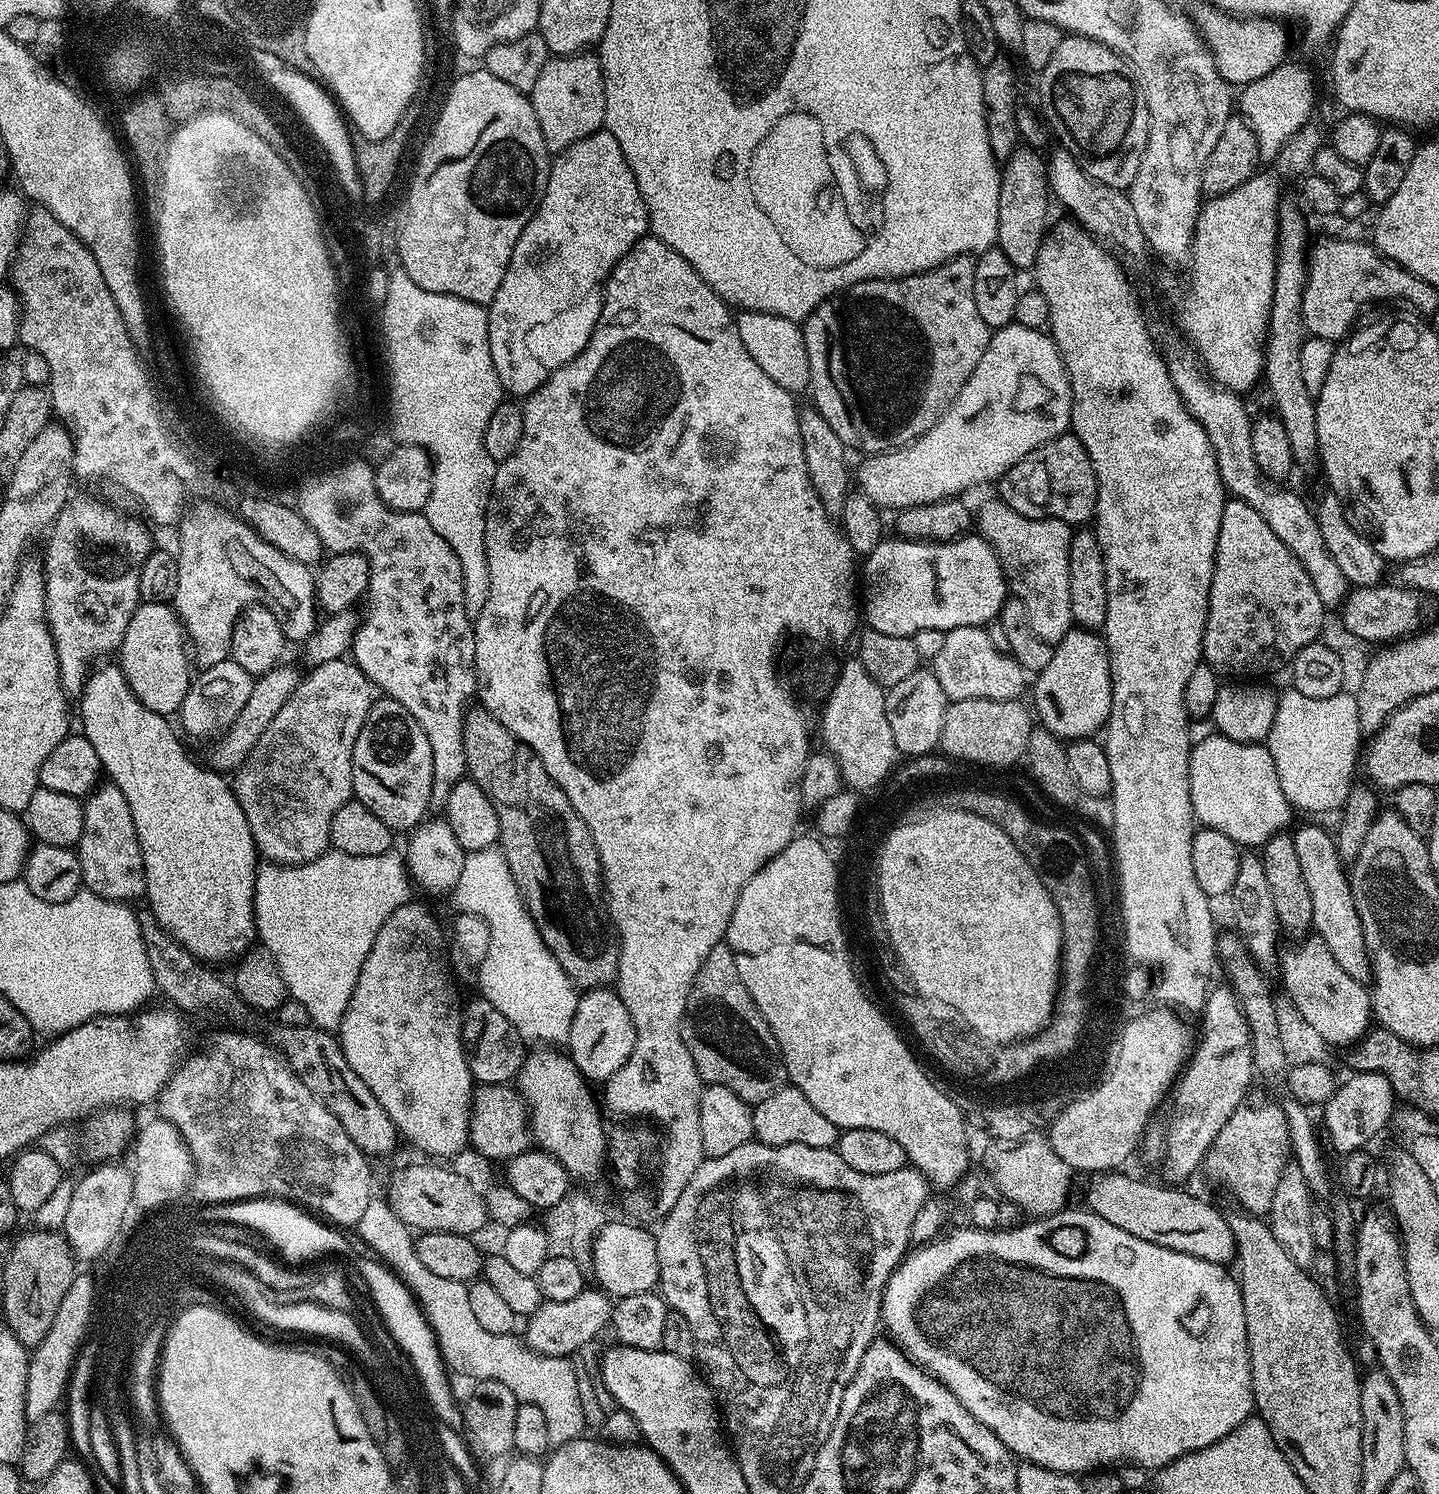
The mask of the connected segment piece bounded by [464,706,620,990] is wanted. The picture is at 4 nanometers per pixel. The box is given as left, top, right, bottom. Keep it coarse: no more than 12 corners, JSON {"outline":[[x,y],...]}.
{"outline":[[465,711],[468,776],[542,942],[611,985],[598,846],[542,758]]}

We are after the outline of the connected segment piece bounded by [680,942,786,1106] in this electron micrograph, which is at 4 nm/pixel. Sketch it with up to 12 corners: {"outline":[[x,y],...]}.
{"outline":[[714,946],[680,1033],[705,1085],[749,1106],[785,1087],[732,947]]}

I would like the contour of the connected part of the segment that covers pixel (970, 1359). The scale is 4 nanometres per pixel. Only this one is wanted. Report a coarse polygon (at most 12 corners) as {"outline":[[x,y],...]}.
{"outline":[[1072,1207],[913,1247],[887,1335],[1013,1456],[1254,1412],[1225,1265]]}

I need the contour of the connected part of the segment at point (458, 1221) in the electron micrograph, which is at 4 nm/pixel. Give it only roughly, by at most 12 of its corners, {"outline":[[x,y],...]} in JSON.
{"outline":[[440,1162],[408,1164],[386,1199],[417,1233],[475,1237],[484,1192]]}

